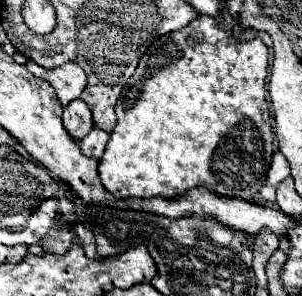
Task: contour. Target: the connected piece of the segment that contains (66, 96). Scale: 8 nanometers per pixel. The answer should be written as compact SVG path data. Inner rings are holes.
M27 62L27 68L33 76L41 78L41 80L47 80L55 92L57 92L57 98L61 100L61 104L69 104L71 100L79 98L85 84L87 84L87 76L83 72L83 68L75 62L67 62L59 68L53 68L53 70L47 70L35 62Z

